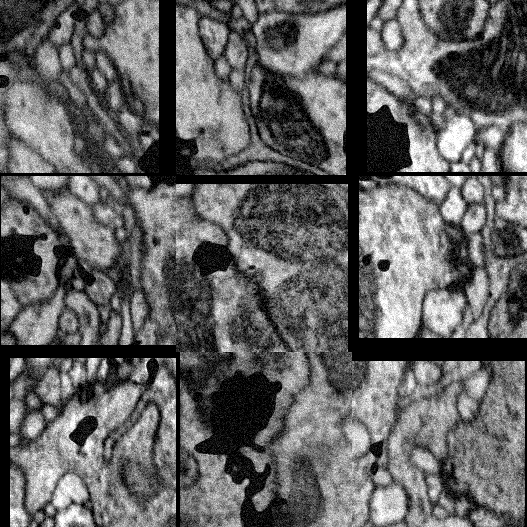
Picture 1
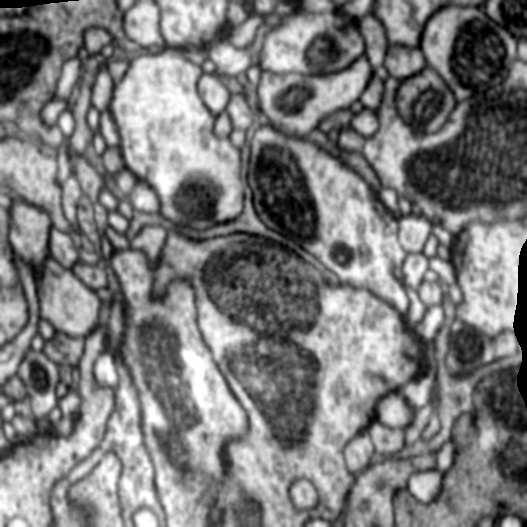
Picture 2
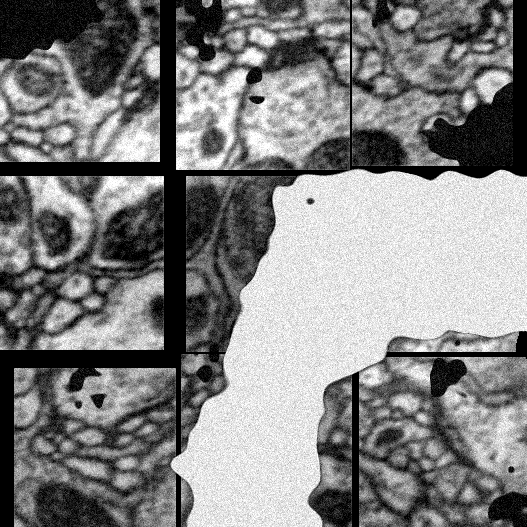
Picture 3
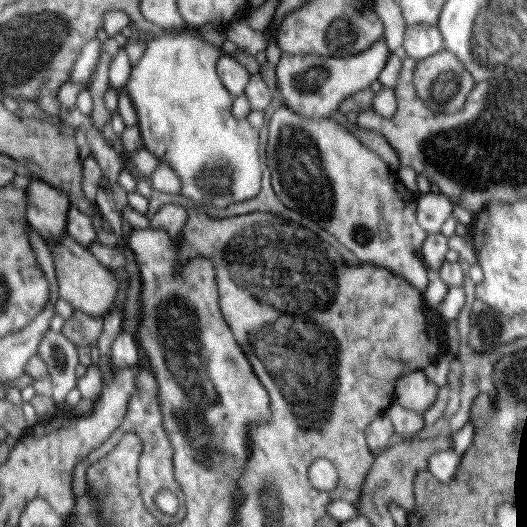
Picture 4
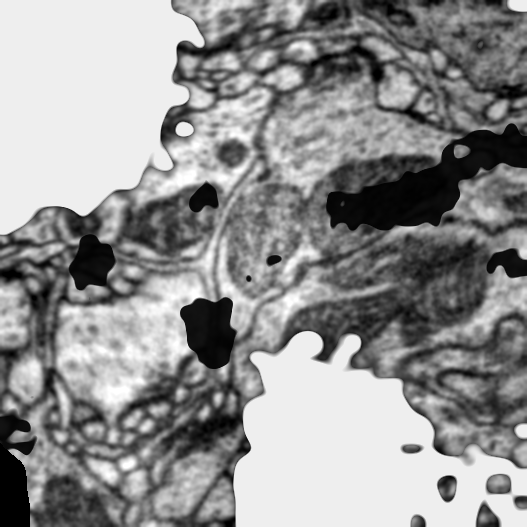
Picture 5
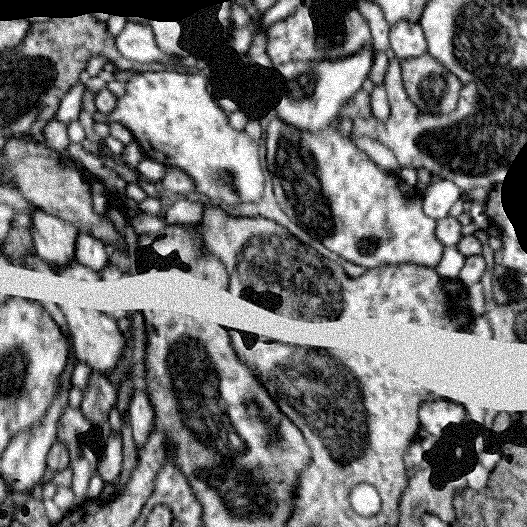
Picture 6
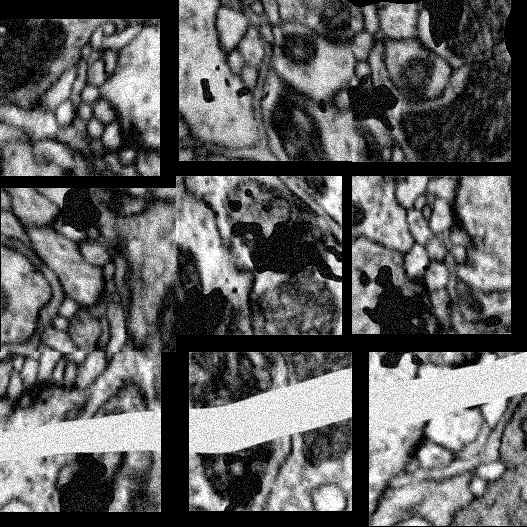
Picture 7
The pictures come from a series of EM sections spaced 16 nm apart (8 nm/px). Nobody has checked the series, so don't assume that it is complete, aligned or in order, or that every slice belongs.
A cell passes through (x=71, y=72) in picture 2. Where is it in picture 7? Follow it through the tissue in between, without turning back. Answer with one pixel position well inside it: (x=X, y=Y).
(x=53, y=98)

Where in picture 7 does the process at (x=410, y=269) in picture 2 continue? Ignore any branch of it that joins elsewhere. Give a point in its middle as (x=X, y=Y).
(x=421, y=231)

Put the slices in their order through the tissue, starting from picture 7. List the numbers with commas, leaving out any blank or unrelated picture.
7, 5, 1, 6, 3, 4, 2

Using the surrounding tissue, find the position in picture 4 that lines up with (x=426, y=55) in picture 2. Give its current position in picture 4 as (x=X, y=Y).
(x=444, y=36)

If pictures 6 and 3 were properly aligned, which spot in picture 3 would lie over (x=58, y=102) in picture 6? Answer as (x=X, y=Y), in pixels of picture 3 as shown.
(x=88, y=480)

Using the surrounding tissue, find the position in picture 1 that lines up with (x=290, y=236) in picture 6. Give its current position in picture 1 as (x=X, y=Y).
(x=285, y=168)

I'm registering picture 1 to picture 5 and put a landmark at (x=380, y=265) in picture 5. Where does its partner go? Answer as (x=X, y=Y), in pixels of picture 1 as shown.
(x=252, y=351)

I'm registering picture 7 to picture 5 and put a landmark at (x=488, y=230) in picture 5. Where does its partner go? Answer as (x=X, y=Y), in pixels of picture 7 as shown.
(x=262, y=505)

